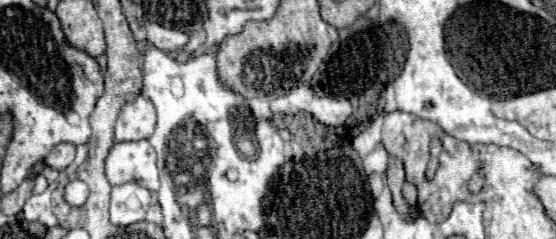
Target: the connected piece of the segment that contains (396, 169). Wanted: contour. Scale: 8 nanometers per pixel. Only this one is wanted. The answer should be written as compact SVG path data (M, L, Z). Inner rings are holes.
M389 157L389 167L387 167L387 181L393 193L393 201L397 205L397 209L409 209L409 217L417 217L415 207L409 207L405 203L405 199L401 197L401 187L405 181L405 171L403 171L403 163L397 157Z

